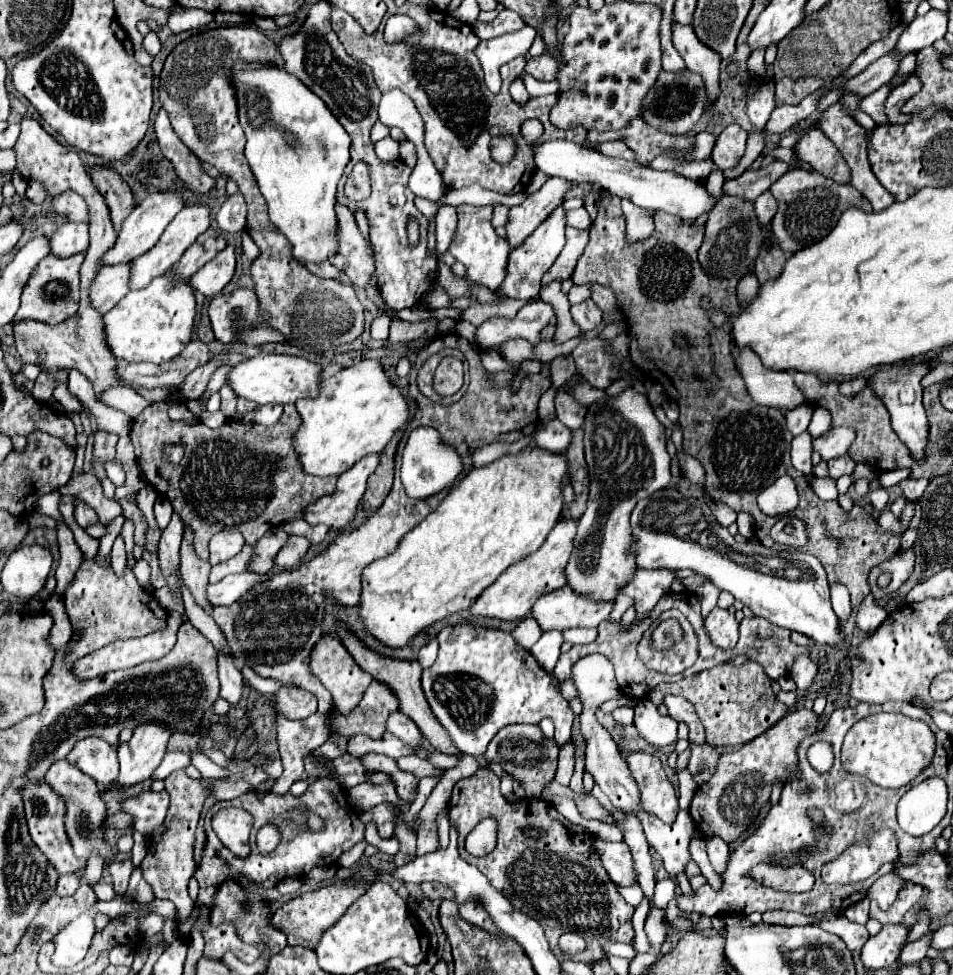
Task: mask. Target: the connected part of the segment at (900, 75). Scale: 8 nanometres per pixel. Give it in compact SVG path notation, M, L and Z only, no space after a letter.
M917 55L903 57L903 61L901 61L901 65L899 65L899 71L897 71L897 75L895 75L895 79L893 79L891 83L893 83L893 85L899 85L899 83L915 69L915 61L917 61Z

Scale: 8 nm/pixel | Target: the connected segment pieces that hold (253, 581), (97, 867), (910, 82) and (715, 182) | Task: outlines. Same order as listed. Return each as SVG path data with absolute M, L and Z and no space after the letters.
M243 571L237 575L227 575L215 585L207 587L207 599L213 605L231 605L241 599L243 593L253 589L253 585L261 585L261 581L269 581L269 575Z
M91 855L87 861L87 871L85 871L85 883L95 885L101 881L101 873L103 873L103 859L99 855Z
M911 75L903 85L895 87L895 89L891 91L891 95L889 95L887 101L885 101L885 113L887 113L887 117L889 117L891 123L895 123L895 125L905 125L905 123L911 121L912 115L901 113L901 107L903 107L905 101L911 99L919 89L921 89L919 77Z
M715 169L715 171L711 171L711 173L707 175L707 181L705 181L705 189L707 189L711 195L719 197L719 195L723 195L723 193L721 193L723 181L725 181L725 177L723 177L723 171L721 171L721 169Z

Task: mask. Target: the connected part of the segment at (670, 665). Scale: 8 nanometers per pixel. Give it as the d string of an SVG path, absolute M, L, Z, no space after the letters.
M671 609L671 617L681 621L685 639L681 643L673 645L673 649L669 649L669 651L651 651L649 633L645 633L645 637L641 639L641 643L637 647L637 653L649 669L653 669L657 673L667 673L667 675L679 675L697 661L699 643L697 643L697 633L695 633L693 625L679 610Z

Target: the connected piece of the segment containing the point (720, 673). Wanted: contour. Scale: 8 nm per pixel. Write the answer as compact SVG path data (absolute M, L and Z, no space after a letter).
M747 661L739 667L733 663L723 663L709 671L685 677L677 683L657 685L657 689L649 695L649 699L655 705L659 705L661 695L685 697L687 701L693 703L693 707L705 727L709 745L713 745L715 749L731 749L731 747L739 747L739 745L755 739L757 735L767 731L771 725L775 725L789 711L789 707L773 695L771 683L773 681L765 675L765 671L761 669L759 663Z

